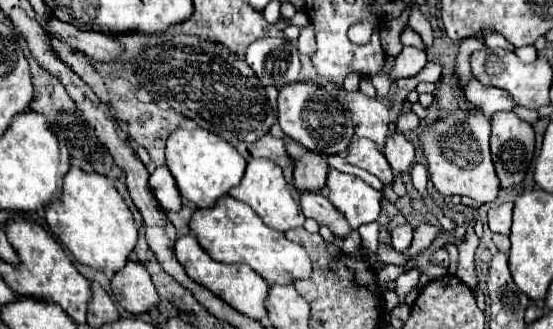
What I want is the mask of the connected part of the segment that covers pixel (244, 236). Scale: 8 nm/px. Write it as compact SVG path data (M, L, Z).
M224 195L208 209L196 209L190 219L190 231L214 261L246 263L268 281L268 285L294 283L296 279L308 279L312 273L312 263L304 247L288 241L282 231L266 227L246 203L240 203L230 195Z

